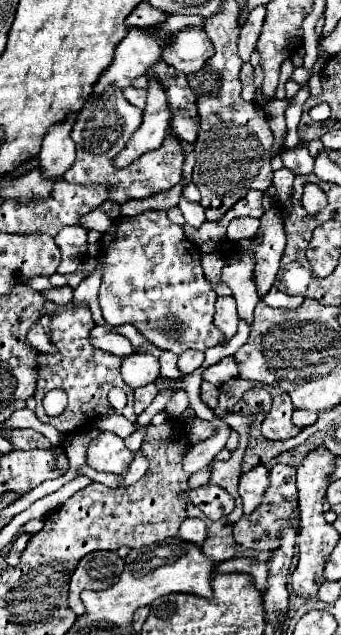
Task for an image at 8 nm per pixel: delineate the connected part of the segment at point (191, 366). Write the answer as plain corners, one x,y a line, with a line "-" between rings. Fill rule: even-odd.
189,349
189,351
185,351
185,353
179,355
177,367
179,367
179,371
181,371
183,375
189,375
189,373
193,373
197,367
201,367
203,359
205,359
205,355
203,355
201,351
191,351
191,349

